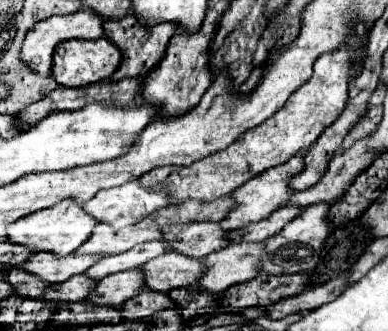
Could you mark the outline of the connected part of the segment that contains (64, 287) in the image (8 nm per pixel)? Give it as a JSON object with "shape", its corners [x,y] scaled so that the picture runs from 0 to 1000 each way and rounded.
{"shape":[[[219,825],[183,837],[178,849],[162,849],[157,861],[121,861],[111,903],[121,909],[214,909],[219,897],[229,897],[229,885],[240,879],[240,861],[250,861],[250,849],[229,849],[229,837],[219,837]]]}

